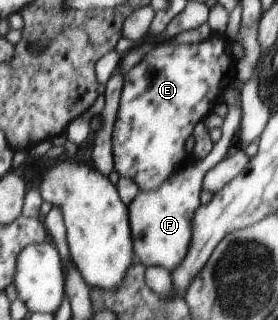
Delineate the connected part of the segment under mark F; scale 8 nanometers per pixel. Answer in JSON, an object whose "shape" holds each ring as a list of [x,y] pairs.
{"shape":[[[227,105],[227,113],[220,127],[221,135],[217,143],[214,143],[213,151],[205,159],[179,169],[177,175],[172,175],[167,182],[161,183],[161,187],[157,187],[155,191],[139,191],[128,205],[137,261],[142,261],[147,267],[159,266],[171,271],[184,263],[189,247],[192,247],[193,223],[197,209],[202,205],[200,186],[203,185],[208,171],[229,154],[229,148],[233,145],[239,129],[240,117],[239,105]]]}

